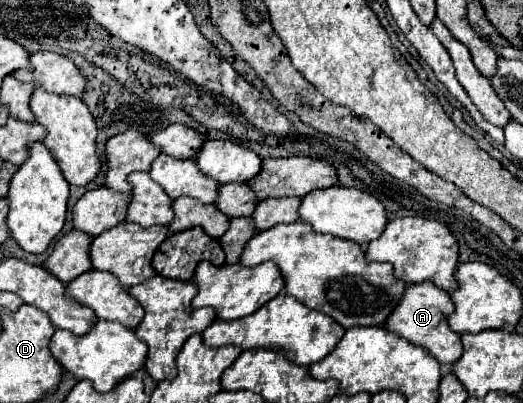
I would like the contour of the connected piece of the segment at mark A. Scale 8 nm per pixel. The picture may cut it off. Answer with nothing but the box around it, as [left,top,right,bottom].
[382,282,462,364]

